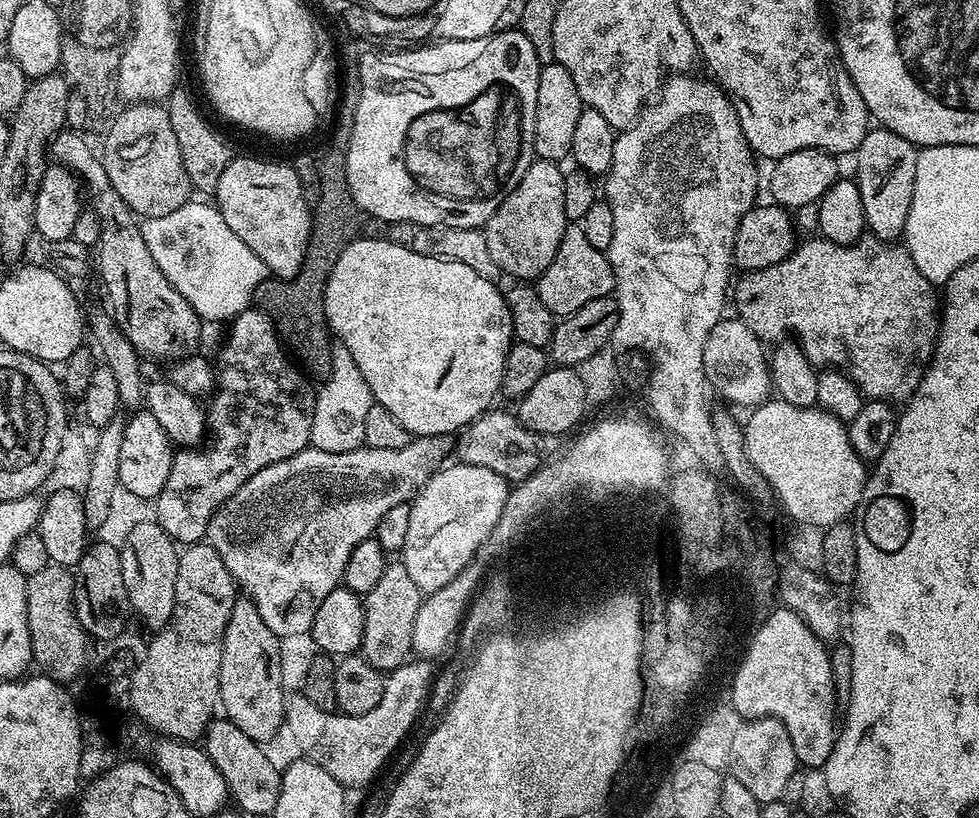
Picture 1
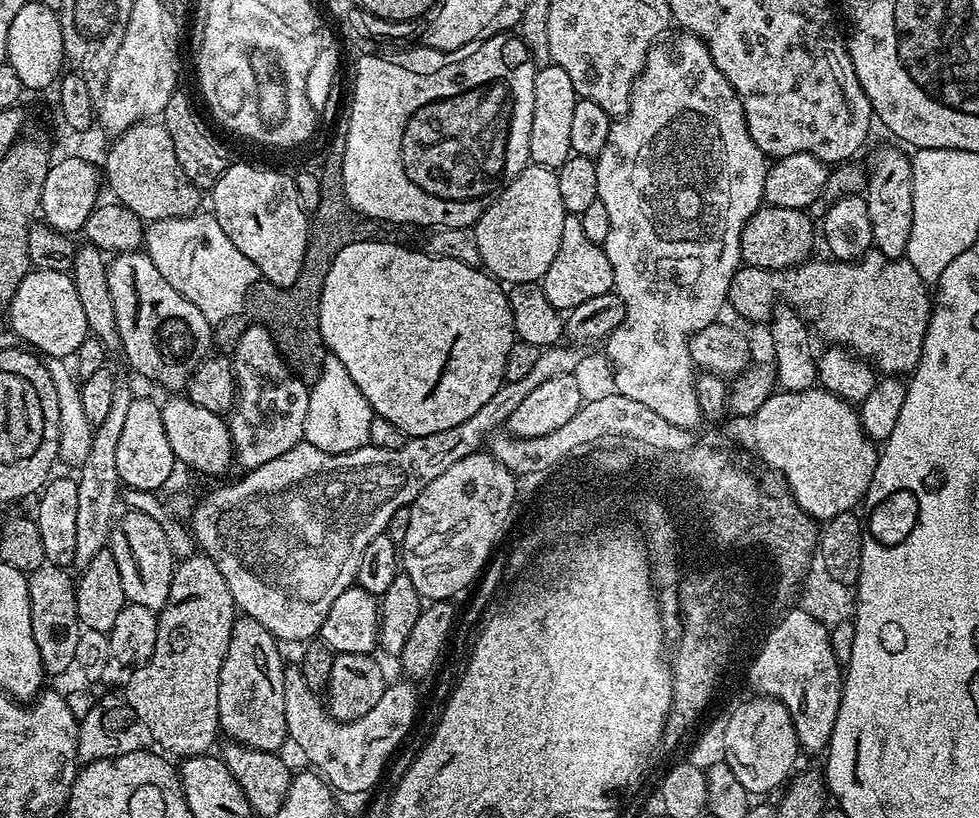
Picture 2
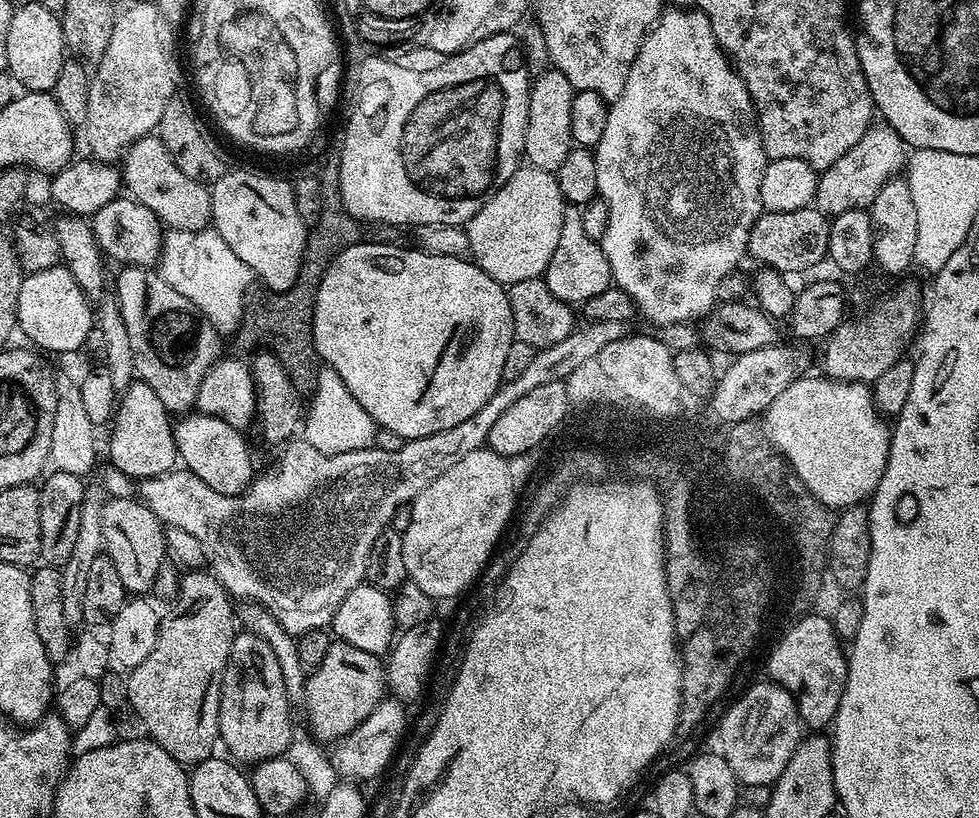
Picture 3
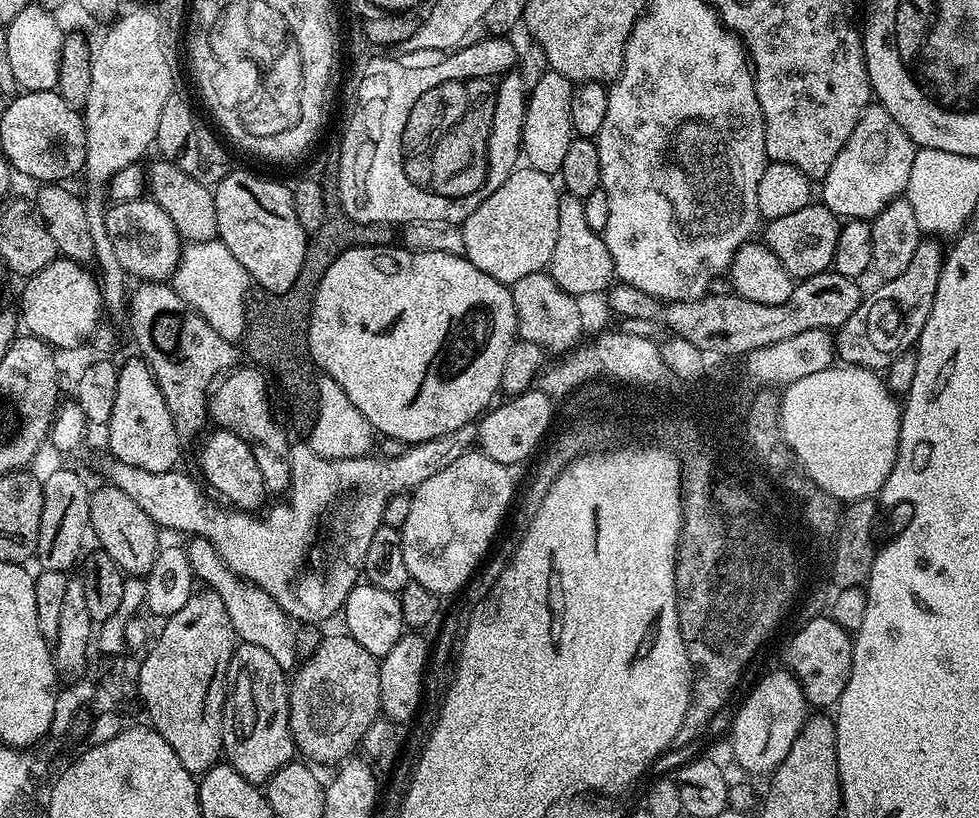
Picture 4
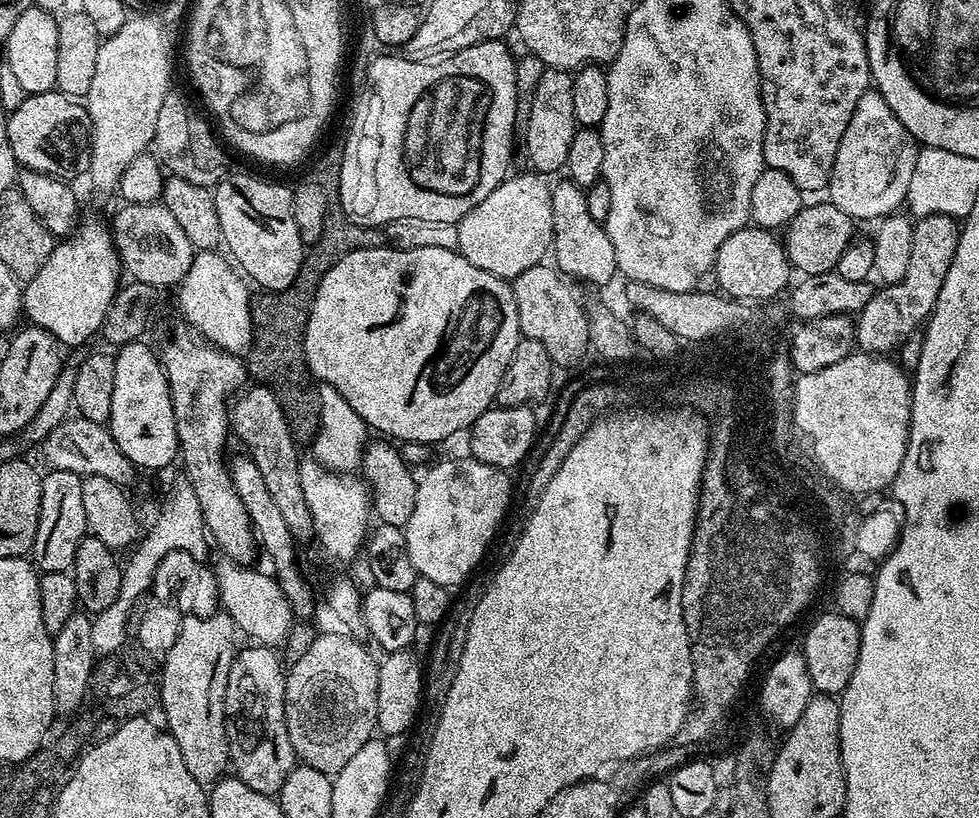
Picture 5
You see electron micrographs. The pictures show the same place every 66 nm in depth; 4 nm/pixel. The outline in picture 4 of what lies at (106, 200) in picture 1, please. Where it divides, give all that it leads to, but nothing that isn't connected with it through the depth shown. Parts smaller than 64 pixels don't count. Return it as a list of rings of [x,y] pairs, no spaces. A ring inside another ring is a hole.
[[[140,282],[135,286],[137,288],[133,287],[130,292],[130,314],[132,310],[132,332],[136,335],[137,346],[140,347],[139,355],[154,374],[162,390],[162,398],[166,398],[166,410],[170,410],[170,418],[181,441],[188,442],[191,436],[199,437],[205,431],[204,424],[209,423],[210,389],[217,383],[218,378],[241,363],[241,349],[233,341],[222,338],[222,334],[218,334],[218,330],[214,330],[214,326],[210,326],[206,318],[199,316],[167,283]]]

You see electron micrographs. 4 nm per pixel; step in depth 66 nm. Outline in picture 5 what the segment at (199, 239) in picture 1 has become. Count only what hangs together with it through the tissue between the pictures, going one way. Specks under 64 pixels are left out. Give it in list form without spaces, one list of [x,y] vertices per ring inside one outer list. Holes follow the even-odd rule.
[[[213,250],[197,251],[193,255],[190,270],[178,288],[179,315],[215,348],[221,348],[224,352],[244,354],[252,347],[252,305],[250,295],[248,296],[249,285],[245,277],[223,255],[220,257],[220,254],[219,251]]]

